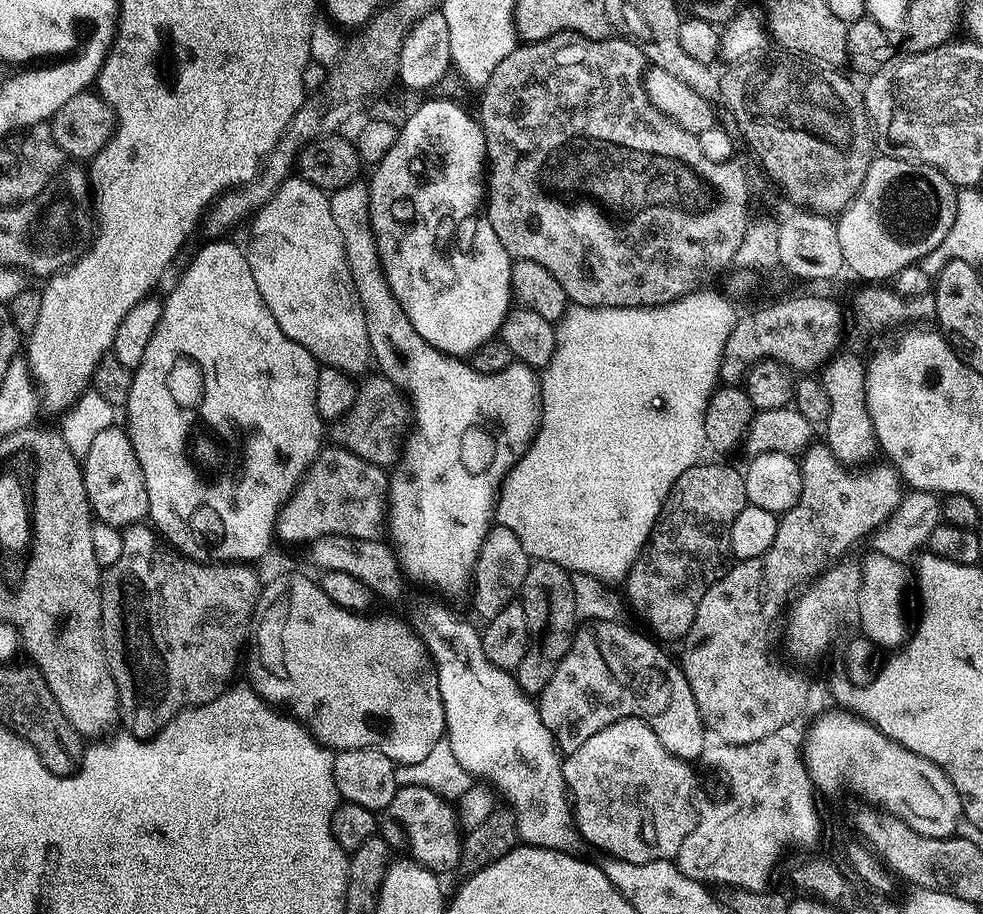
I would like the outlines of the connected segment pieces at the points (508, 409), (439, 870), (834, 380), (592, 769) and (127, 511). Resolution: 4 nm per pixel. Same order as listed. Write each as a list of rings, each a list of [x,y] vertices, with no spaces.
[[[355,182],[341,189],[333,191],[330,196],[330,214],[334,214],[334,222],[342,234],[342,246],[346,250],[346,262],[350,266],[352,284],[356,288],[358,298],[362,302],[362,310],[366,318],[366,334],[368,335],[368,347],[371,359],[377,364],[379,375],[385,376],[394,386],[399,388],[406,397],[410,405],[410,431],[403,437],[402,447],[398,453],[394,467],[388,476],[388,493],[386,495],[386,530],[388,526],[387,539],[390,541],[391,551],[394,553],[397,565],[405,577],[417,580],[420,584],[425,584],[428,588],[437,588],[440,592],[445,592],[448,596],[456,596],[459,592],[469,591],[473,583],[473,572],[478,558],[478,550],[482,550],[482,542],[486,538],[489,528],[494,523],[494,513],[496,510],[496,497],[500,494],[500,485],[508,477],[509,470],[516,465],[526,454],[526,450],[536,437],[536,431],[540,429],[540,376],[527,364],[513,362],[506,366],[506,370],[498,370],[498,374],[482,374],[472,368],[467,359],[459,356],[447,356],[443,348],[430,346],[414,326],[410,326],[410,318],[406,318],[404,308],[394,298],[394,294],[388,286],[388,280],[384,277],[384,272],[380,269],[375,248],[375,240],[372,234],[372,227],[369,222],[368,210],[368,184]]]
[[[404,784],[397,787],[390,806],[386,809],[387,815],[404,831],[408,839],[408,848],[411,859],[424,868],[437,874],[456,872],[460,867],[460,845],[462,833],[457,825],[457,809],[444,797],[426,786]]]
[[[837,355],[824,366],[822,383],[830,397],[830,418],[826,425],[828,448],[834,458],[838,458],[845,466],[864,463],[867,465],[867,460],[872,455],[877,455],[878,445],[872,414],[868,409],[868,370],[865,361],[860,361],[856,356]]]
[[[631,716],[625,720],[614,722],[610,726],[606,726],[606,730],[598,730],[598,734],[582,742],[582,746],[578,746],[578,750],[567,753],[562,760],[564,766],[564,781],[568,787],[568,795],[572,801],[574,809],[574,823],[576,829],[580,831],[580,839],[587,845],[593,844],[596,848],[601,848],[601,853],[615,856],[618,860],[626,862],[634,862],[635,864],[645,864],[646,862],[654,862],[655,860],[672,860],[676,851],[682,846],[682,842],[686,842],[686,834],[690,834],[690,830],[694,830],[696,825],[696,817],[698,815],[697,805],[692,804],[692,791],[697,791],[698,780],[692,777],[693,765],[687,760],[678,758],[674,754],[670,754],[670,750],[666,750],[666,746],[662,746],[662,742],[658,742],[658,734],[654,734],[654,730],[645,720],[639,720]]]
[[[113,426],[102,430],[90,445],[90,454],[82,458],[84,485],[89,509],[101,524],[112,524],[121,530],[130,524],[139,524],[148,516],[148,495],[142,466],[127,431]]]

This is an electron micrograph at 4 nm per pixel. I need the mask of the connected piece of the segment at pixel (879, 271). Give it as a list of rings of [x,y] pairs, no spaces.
[[[877,155],[870,170],[866,170],[859,194],[854,197],[851,206],[838,216],[838,242],[842,242],[842,258],[847,271],[868,280],[864,282],[888,282],[904,268],[919,264],[924,255],[939,246],[953,226],[957,193],[956,185],[951,184],[946,174],[934,166],[903,156]]]

